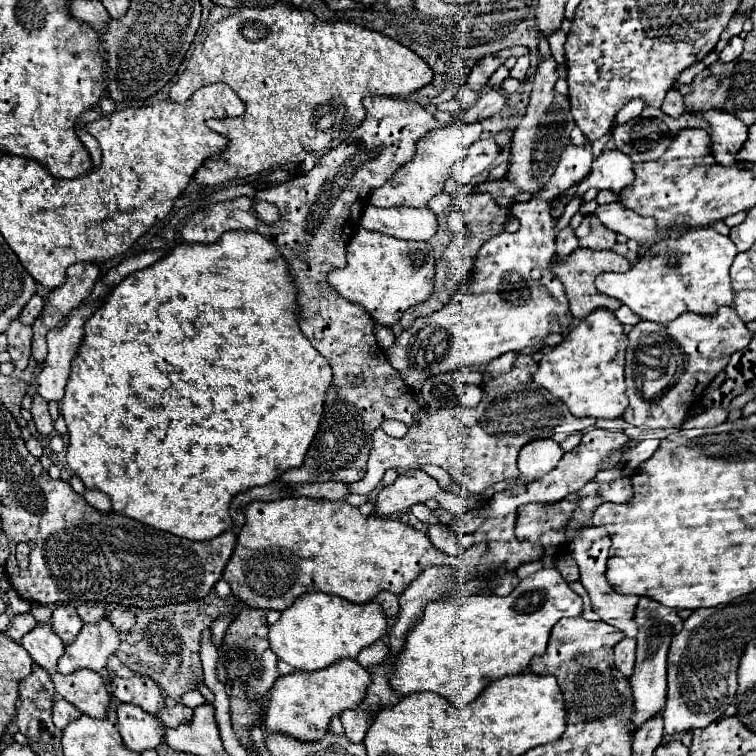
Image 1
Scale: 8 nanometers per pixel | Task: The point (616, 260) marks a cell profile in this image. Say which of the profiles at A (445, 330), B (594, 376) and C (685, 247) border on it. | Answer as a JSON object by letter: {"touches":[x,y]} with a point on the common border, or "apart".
{"A":{"touches":[563,289]},"B":{"touches":[594,309]},"C":{"touches":[604,293]}}

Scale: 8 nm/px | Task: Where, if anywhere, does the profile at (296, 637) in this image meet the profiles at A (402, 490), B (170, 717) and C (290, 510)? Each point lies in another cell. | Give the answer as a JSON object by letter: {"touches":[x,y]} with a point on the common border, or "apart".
{"A":"apart","B":"apart","C":{"touches":[330,594]}}

